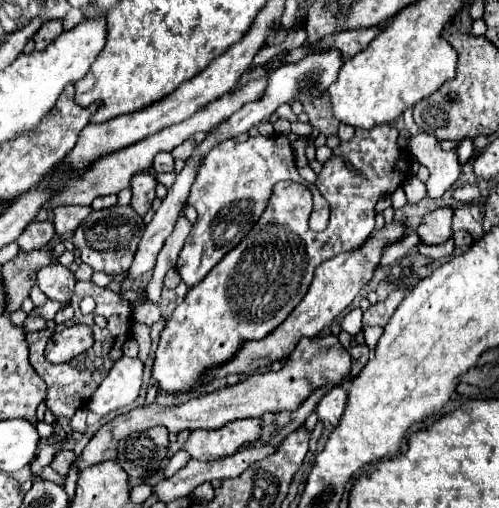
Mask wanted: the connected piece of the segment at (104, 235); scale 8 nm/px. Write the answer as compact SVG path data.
M112 206L106 210L92 210L88 218L76 228L72 242L80 252L82 262L92 266L92 270L106 274L120 274L130 270L136 246L142 238L142 230L144 222L130 206Z

